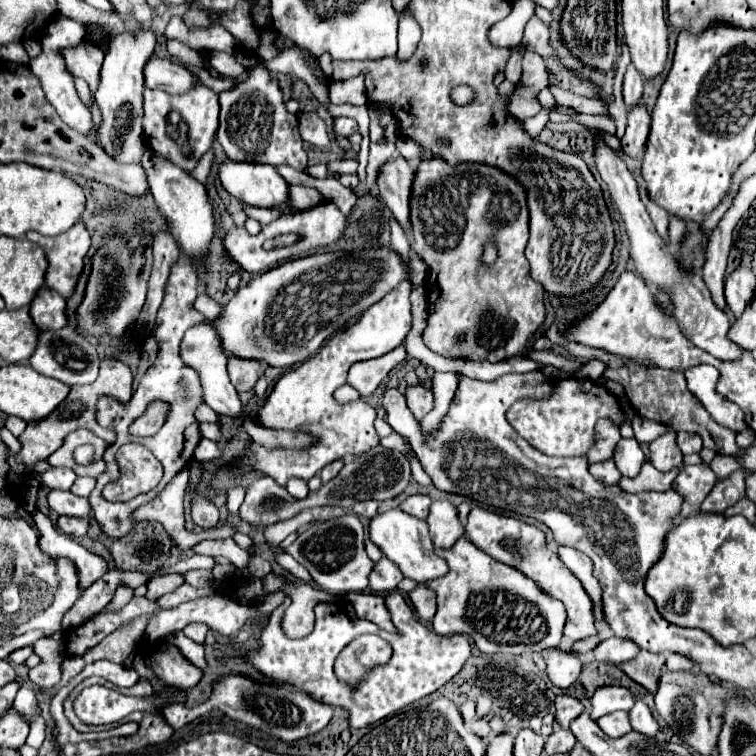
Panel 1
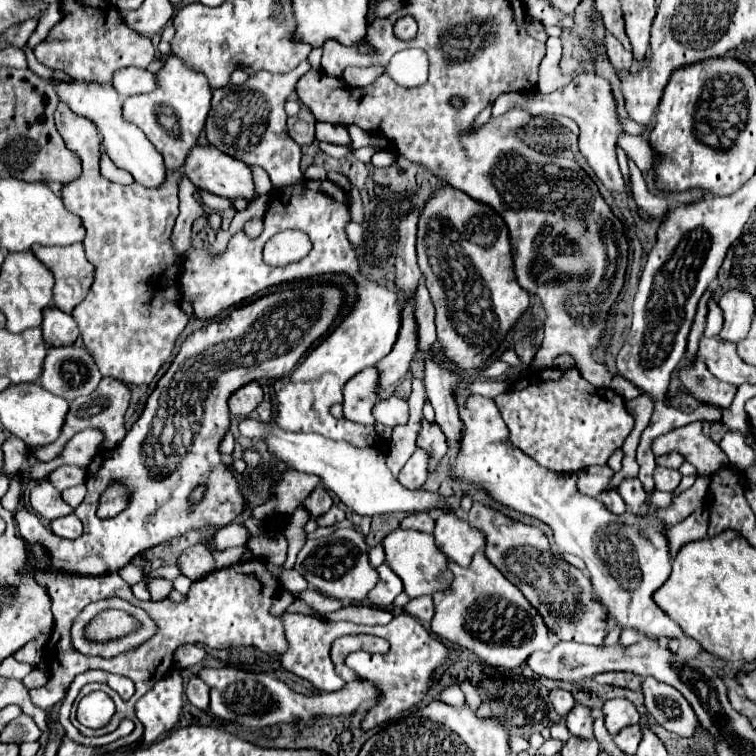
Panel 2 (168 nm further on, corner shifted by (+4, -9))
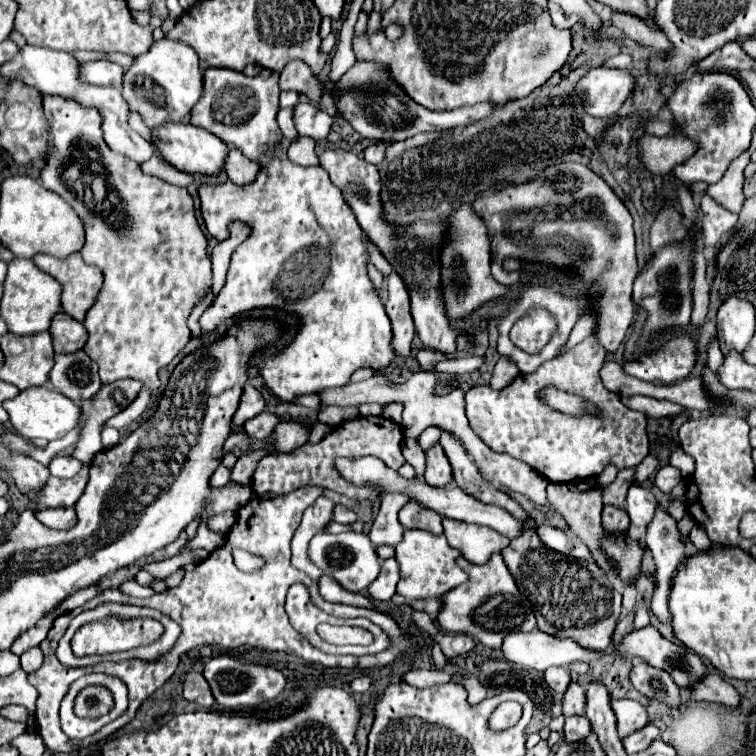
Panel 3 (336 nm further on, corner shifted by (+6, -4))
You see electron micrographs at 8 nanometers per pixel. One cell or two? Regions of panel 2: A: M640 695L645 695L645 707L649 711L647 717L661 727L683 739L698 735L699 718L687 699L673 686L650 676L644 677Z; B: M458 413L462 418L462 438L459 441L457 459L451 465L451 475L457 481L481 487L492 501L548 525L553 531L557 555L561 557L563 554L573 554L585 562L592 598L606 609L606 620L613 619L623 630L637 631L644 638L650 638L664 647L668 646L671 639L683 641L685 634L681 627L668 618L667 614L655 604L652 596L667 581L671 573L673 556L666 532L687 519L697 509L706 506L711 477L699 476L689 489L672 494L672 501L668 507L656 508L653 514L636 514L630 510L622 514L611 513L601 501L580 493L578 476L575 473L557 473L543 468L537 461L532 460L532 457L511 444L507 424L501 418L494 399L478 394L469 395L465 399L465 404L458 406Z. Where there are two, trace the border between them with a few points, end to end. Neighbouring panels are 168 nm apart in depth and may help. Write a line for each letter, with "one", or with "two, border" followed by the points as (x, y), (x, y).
A: one
B: one

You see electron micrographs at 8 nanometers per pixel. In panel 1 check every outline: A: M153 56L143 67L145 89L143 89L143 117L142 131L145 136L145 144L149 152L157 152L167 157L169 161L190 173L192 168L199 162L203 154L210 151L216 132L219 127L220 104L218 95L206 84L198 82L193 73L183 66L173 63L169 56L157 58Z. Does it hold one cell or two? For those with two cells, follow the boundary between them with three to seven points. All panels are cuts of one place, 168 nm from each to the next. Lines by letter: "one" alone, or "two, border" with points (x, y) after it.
A: two, border (197, 80), (186, 91), (177, 94), (171, 94), (156, 88), (145, 89)

